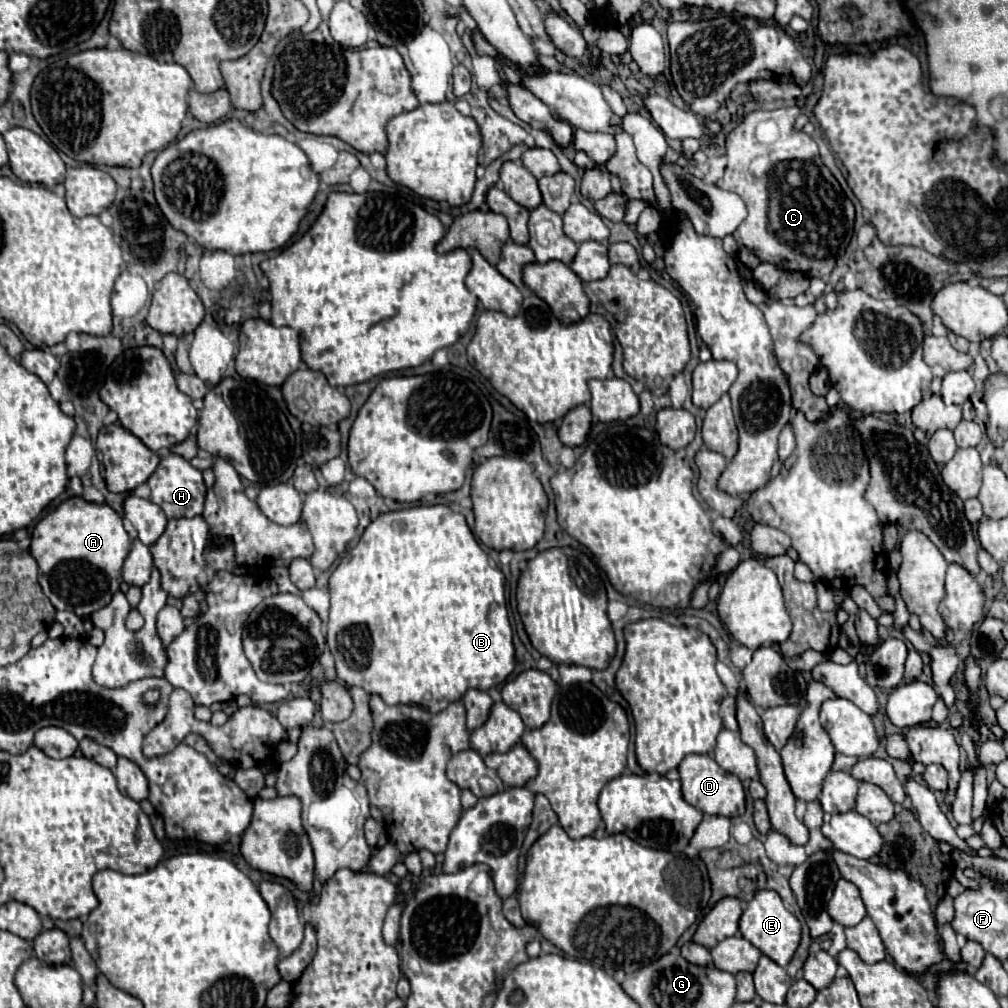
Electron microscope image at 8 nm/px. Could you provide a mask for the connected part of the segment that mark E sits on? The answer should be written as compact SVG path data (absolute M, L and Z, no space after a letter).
M759 890L751 902L747 902L747 908L741 914L739 920L739 932L745 940L749 940L755 948L759 948L765 956L769 956L773 962L777 962L779 966L787 966L789 960L793 958L799 942L801 942L801 924L795 918L795 914L791 914L777 892L773 890Z

